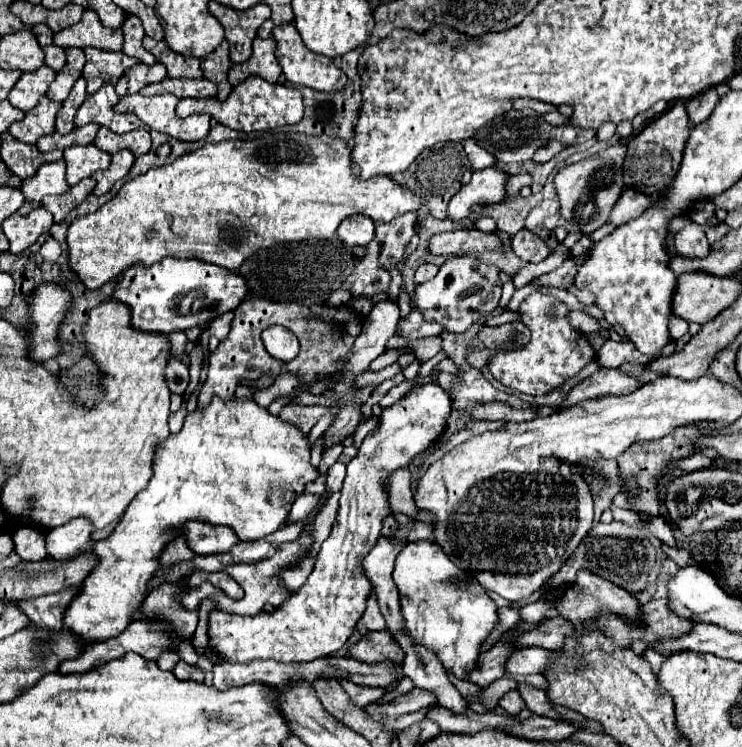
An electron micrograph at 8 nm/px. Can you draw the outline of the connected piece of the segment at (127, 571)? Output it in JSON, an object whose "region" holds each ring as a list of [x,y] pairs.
{"region":[[[213,398],[207,408],[195,408],[185,416],[183,428],[177,434],[169,434],[159,442],[153,456],[153,476],[145,490],[141,490],[129,504],[117,528],[109,538],[95,544],[93,554],[99,558],[97,568],[83,580],[81,592],[73,598],[65,610],[63,624],[73,634],[87,642],[103,642],[113,638],[131,622],[131,614],[143,602],[147,582],[159,568],[155,560],[163,546],[177,536],[177,530],[187,520],[201,520],[213,526],[229,526],[243,542],[259,540],[279,530],[291,512],[297,496],[305,492],[309,482],[315,482],[319,470],[311,464],[311,446],[307,434],[291,422],[273,416],[267,408],[253,400],[223,400]]]}

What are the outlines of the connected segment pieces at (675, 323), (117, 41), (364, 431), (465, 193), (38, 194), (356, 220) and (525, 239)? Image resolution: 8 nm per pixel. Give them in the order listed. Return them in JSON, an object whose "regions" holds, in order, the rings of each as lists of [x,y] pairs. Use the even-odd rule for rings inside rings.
{"regions":[[[[673,316],[669,323],[669,334],[673,340],[682,337],[688,332],[689,323],[677,316]]],[[[85,10],[75,26],[65,28],[53,36],[53,44],[61,48],[93,46],[101,50],[121,50],[123,34],[119,28],[117,30],[105,28],[93,10]]],[[[371,416],[369,420],[361,420],[361,422],[359,422],[359,426],[357,426],[357,430],[355,430],[355,442],[353,442],[355,448],[359,446],[359,442],[363,442],[363,438],[369,434],[369,430],[375,428],[375,422],[379,422],[379,420],[373,418],[373,416]]],[[[489,166],[485,170],[477,170],[471,176],[471,182],[463,186],[455,200],[449,202],[449,218],[459,222],[471,214],[471,206],[475,204],[501,204],[507,196],[507,178],[511,174],[501,170],[499,166]]],[[[57,160],[51,164],[43,164],[35,176],[23,180],[21,192],[25,194],[25,204],[19,210],[21,214],[29,214],[31,210],[41,206],[41,200],[49,194],[63,194],[69,188],[65,180],[65,160]]],[[[353,214],[339,224],[337,234],[347,246],[367,246],[375,238],[375,222],[365,214]]],[[[525,228],[519,230],[519,232],[513,236],[511,248],[513,248],[513,252],[515,252],[521,260],[525,260],[525,262],[541,262],[541,260],[545,260],[545,258],[549,256],[549,252],[551,252],[545,240],[541,240],[539,236],[535,236],[533,232],[529,232],[529,230],[525,230]]]]}

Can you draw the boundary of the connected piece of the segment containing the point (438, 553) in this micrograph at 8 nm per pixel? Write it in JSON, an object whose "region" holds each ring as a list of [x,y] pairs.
{"region":[[[431,540],[409,542],[395,558],[393,578],[399,588],[405,620],[415,622],[411,628],[417,628],[417,642],[433,650],[457,678],[465,678],[465,672],[475,666],[481,644],[497,622],[495,602],[475,578],[463,574]]]}

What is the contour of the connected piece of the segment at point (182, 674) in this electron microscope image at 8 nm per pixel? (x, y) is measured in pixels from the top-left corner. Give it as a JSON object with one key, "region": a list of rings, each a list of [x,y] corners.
{"region":[[[179,660],[171,672],[173,672],[173,674],[179,678],[179,680],[189,680],[189,674],[191,674],[191,672],[195,672],[195,670],[197,670],[195,666],[189,666],[187,662]]]}

